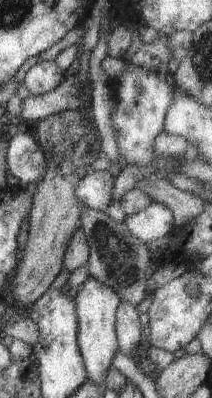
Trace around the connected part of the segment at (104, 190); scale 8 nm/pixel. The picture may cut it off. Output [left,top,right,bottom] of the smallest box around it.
[75,170,115,212]

